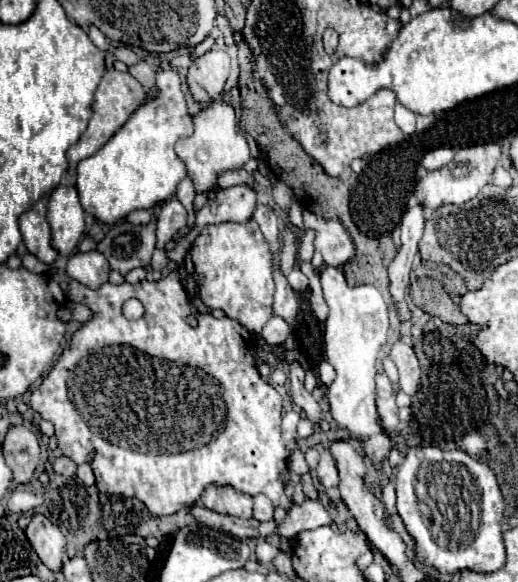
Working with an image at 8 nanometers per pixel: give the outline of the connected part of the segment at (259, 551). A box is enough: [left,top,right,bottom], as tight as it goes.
[255,542,278,566]

